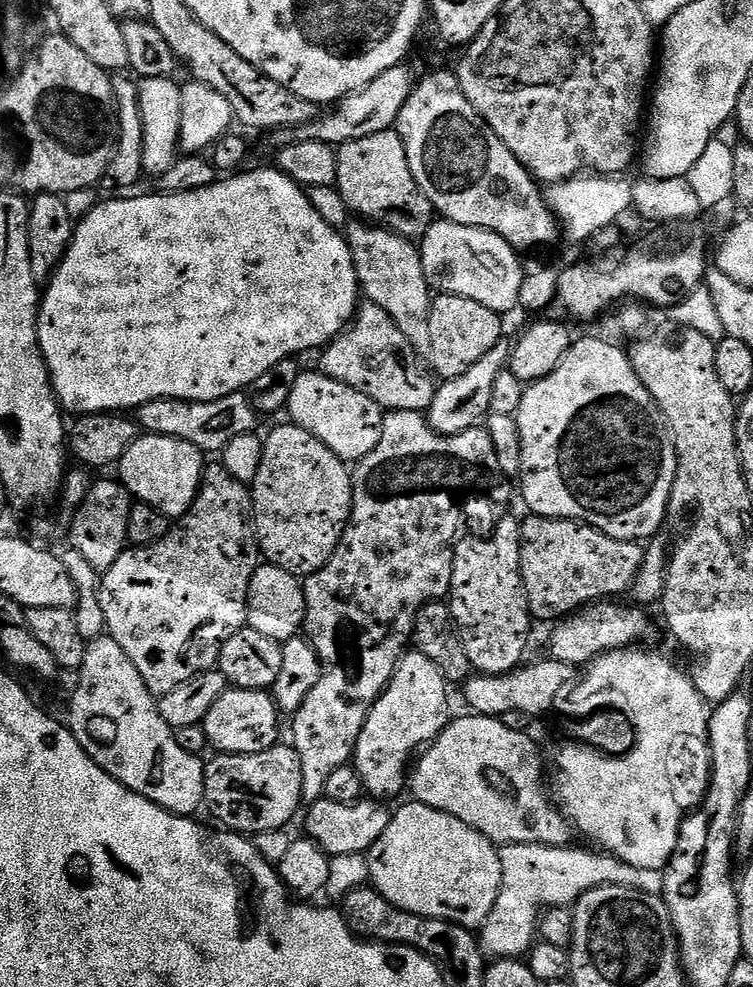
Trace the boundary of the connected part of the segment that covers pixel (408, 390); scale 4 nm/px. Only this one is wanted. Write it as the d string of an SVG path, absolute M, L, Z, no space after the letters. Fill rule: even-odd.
M361 303L352 323L319 356L320 373L346 386L354 386L354 390L366 394L366 398L374 398L374 402L378 402L382 409L390 412L410 410L427 413L430 402L434 402L437 381L426 368L424 373L420 365L421 357L414 346L410 346L406 334L394 326L394 318L390 318L382 306Z

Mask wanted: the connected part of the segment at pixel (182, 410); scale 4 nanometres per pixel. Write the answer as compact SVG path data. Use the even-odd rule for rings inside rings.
M235 392L217 400L158 398L157 400L146 402L141 408L135 409L134 419L149 436L178 438L182 442L190 442L194 446L198 446L201 452L205 454L211 454L211 452L223 453L224 448L230 446L230 442L234 442L234 438L242 438L242 434L256 432L258 428L256 426L256 419L258 419L256 407L253 406L251 399L244 392Z

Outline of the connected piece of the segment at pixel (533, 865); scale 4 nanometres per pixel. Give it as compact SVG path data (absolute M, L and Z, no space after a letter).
M505 844L502 848L504 877L494 910L479 929L480 951L492 960L520 958L531 949L538 936L542 913L549 908L575 905L591 888L621 884L651 896L663 897L664 873L661 870L642 872L596 850L584 853L580 848L551 848L545 844Z

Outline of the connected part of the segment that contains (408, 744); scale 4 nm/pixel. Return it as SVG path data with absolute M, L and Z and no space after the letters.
M415 650L404 653L383 694L374 702L362 726L362 734L358 734L354 766L369 797L388 802L403 788L405 791L414 757L436 740L450 723L448 691L450 685L442 670L438 670L426 654Z

